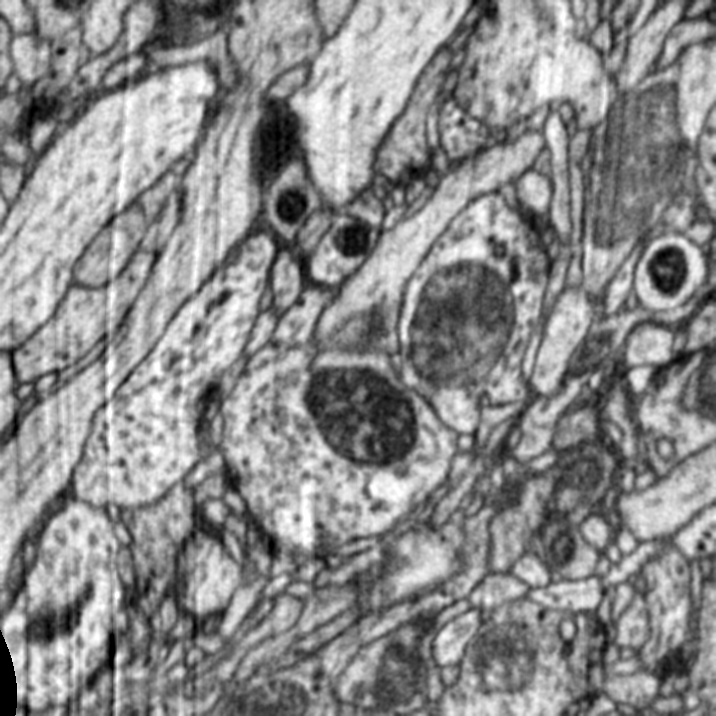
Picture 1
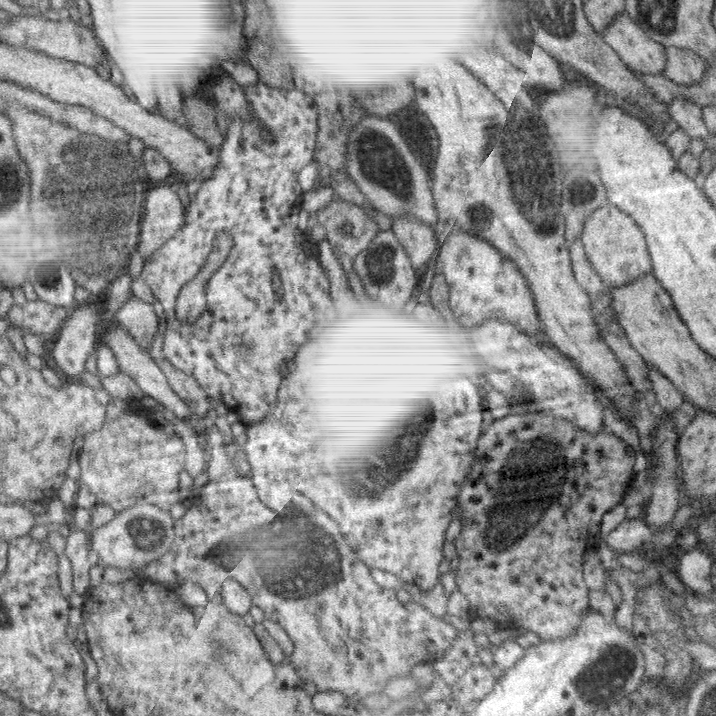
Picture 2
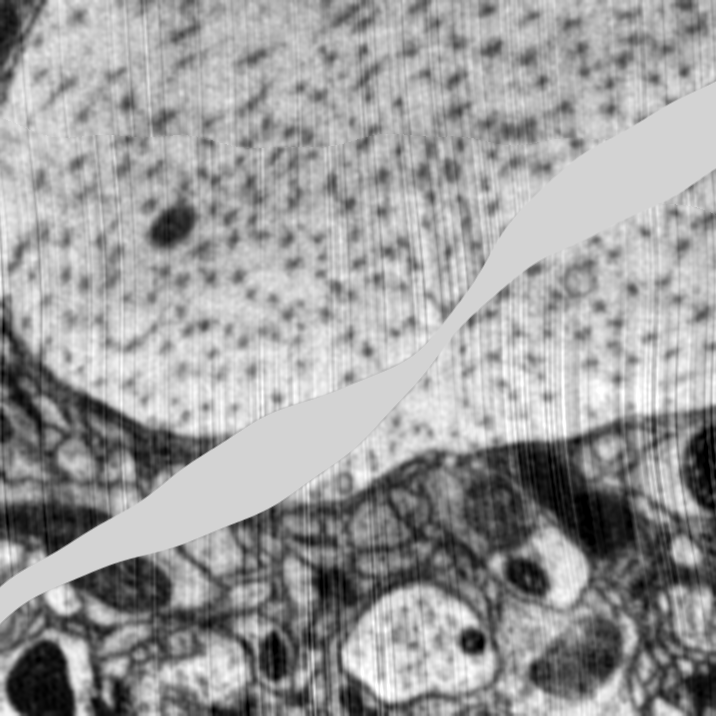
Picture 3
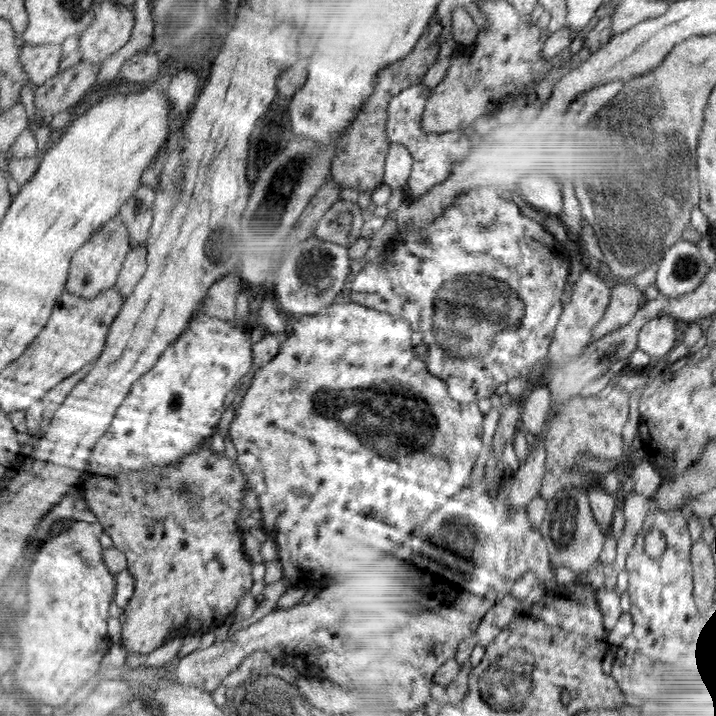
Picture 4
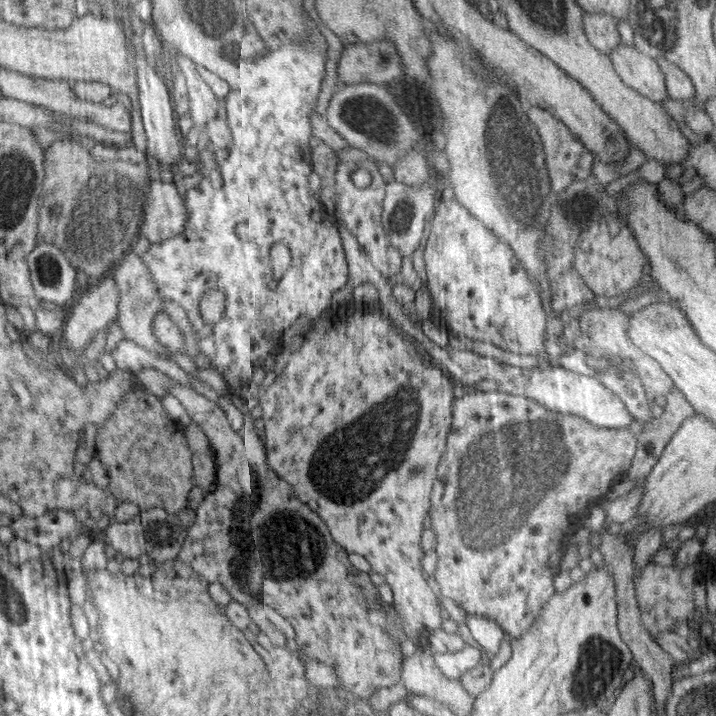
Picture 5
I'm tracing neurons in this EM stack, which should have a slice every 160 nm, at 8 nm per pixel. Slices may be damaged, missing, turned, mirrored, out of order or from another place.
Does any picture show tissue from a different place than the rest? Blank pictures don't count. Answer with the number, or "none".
3

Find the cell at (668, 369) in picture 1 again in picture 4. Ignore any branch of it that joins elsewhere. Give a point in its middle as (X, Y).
(682, 412)

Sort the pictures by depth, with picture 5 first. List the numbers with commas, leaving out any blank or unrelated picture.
5, 2, 4, 1

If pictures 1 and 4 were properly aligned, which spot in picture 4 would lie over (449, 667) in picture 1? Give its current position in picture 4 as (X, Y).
(455, 700)

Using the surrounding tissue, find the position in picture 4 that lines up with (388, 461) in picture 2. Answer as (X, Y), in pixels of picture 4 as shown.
(347, 463)

